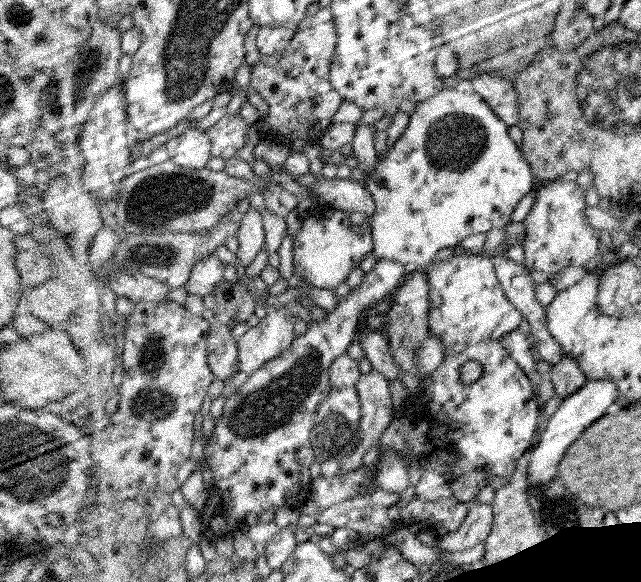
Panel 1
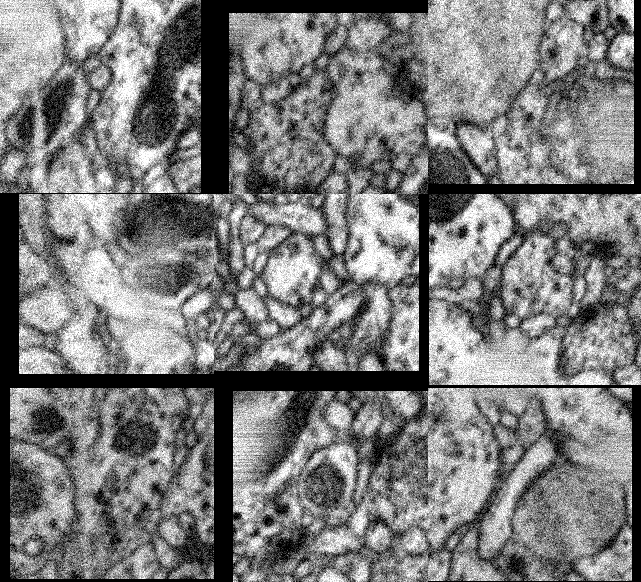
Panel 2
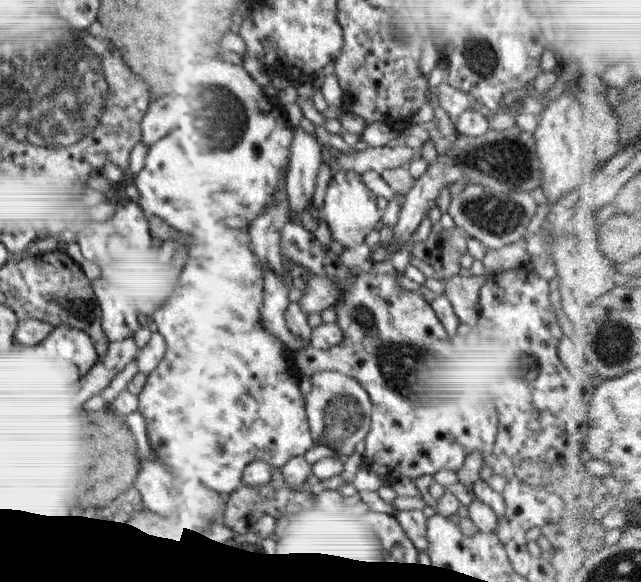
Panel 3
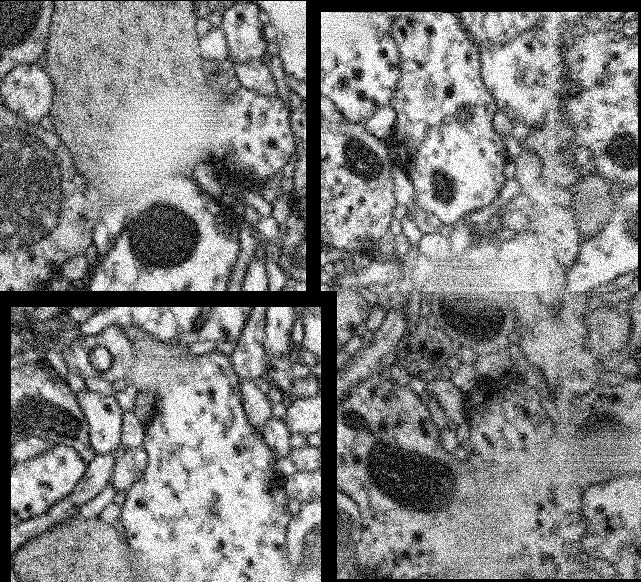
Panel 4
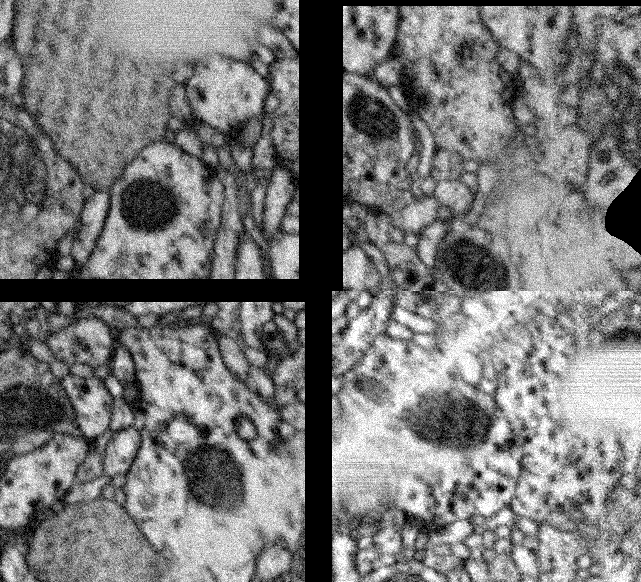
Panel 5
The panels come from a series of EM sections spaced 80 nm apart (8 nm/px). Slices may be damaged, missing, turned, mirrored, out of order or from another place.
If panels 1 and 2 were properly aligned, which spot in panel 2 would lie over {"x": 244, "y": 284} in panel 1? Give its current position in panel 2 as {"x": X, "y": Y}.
{"x": 215, "y": 305}

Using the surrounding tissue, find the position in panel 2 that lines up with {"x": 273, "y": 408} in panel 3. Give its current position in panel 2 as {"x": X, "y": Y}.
{"x": 394, "y": 484}

